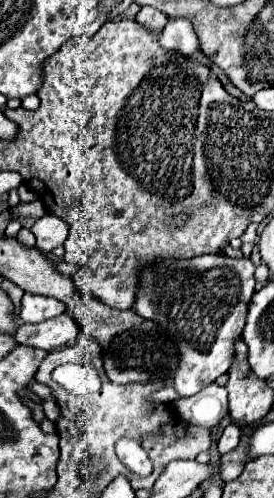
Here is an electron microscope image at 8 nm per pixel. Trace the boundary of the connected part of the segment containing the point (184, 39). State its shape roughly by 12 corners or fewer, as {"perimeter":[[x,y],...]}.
{"perimeter":[[170,19],[160,45],[186,57],[200,51],[188,19]]}

